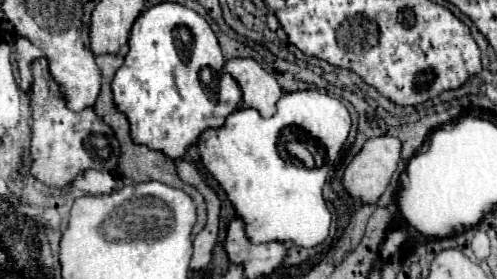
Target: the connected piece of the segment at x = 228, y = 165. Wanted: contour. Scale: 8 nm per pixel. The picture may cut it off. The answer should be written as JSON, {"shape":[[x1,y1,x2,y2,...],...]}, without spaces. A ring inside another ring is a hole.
{"shape":[[318,89,292,91,280,97,278,111,268,119,252,107,236,109,220,129,210,127,200,135,198,149,204,167,216,177,246,223,246,235,252,243,290,241,302,247,316,247,328,237,332,221,322,189,350,127,350,113,340,99],[294,141,304,145,314,157,312,169,286,149,286,143]]}

